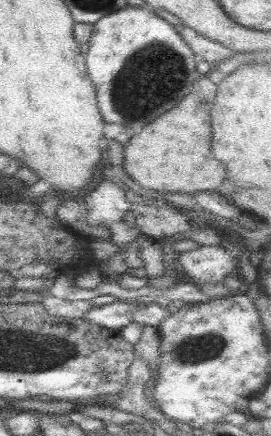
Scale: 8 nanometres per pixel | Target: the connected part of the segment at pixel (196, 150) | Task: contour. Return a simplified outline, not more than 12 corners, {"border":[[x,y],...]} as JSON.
{"border":[[198,77],[175,109],[124,143],[122,170],[166,197],[213,192],[216,85]]}

